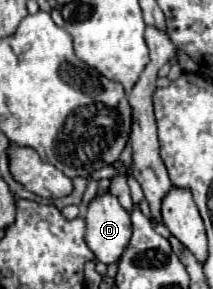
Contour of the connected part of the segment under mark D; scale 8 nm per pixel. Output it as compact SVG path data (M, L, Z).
M104 194L94 198L86 212L86 244L94 252L96 260L104 264L116 264L130 244L132 222L130 214L120 206L118 198Z

